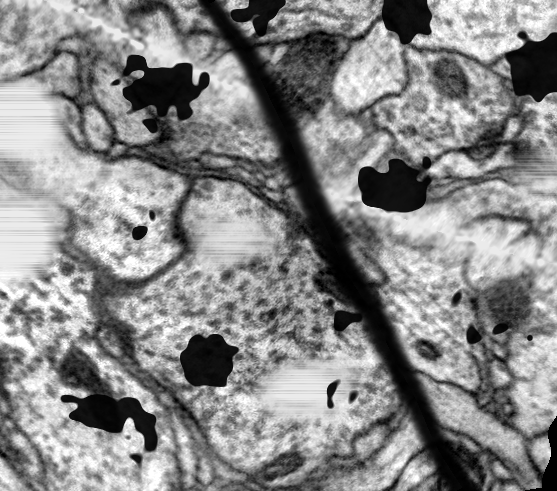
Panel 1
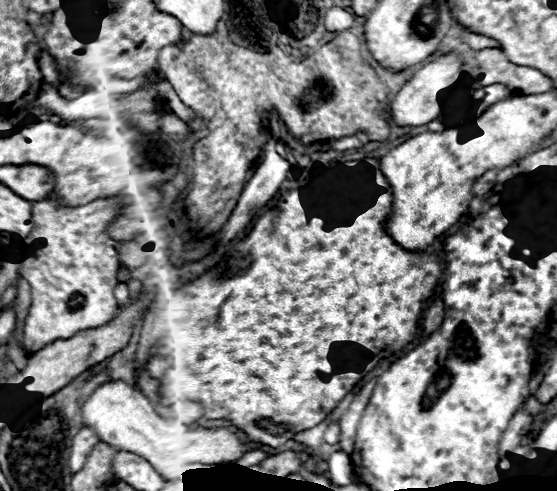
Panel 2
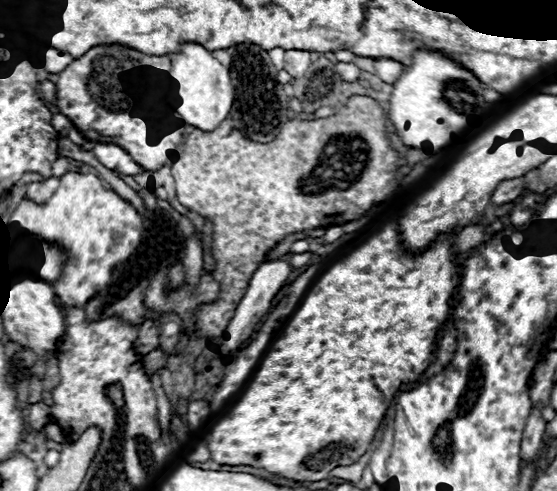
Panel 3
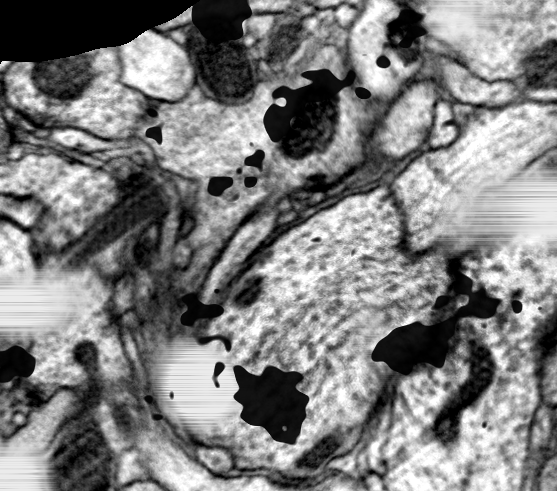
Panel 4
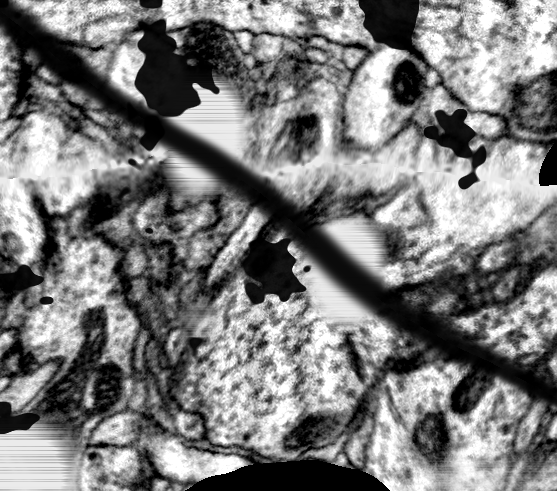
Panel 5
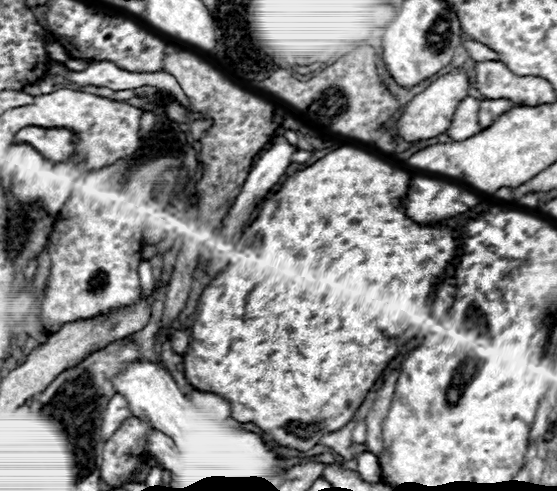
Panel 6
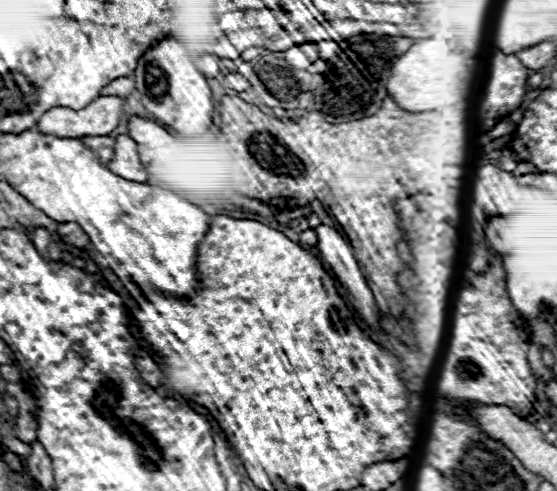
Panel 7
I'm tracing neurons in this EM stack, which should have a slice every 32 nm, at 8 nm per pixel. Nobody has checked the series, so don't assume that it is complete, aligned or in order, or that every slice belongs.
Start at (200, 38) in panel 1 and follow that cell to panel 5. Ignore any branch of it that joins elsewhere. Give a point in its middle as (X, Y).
(353, 56)

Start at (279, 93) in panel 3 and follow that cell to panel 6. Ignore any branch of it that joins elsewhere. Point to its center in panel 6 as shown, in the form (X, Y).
(248, 48)

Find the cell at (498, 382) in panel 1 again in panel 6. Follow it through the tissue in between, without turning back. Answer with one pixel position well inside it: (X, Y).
(22, 303)

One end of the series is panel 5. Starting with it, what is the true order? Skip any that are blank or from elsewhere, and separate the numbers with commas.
5, 3, 4, 7, 6, 2, 1

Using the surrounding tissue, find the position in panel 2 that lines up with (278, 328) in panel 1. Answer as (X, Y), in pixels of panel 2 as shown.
(284, 307)

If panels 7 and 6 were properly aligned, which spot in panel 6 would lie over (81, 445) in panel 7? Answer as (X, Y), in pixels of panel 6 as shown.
(513, 384)

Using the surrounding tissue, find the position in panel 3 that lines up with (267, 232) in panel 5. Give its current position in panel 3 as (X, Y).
(279, 300)

